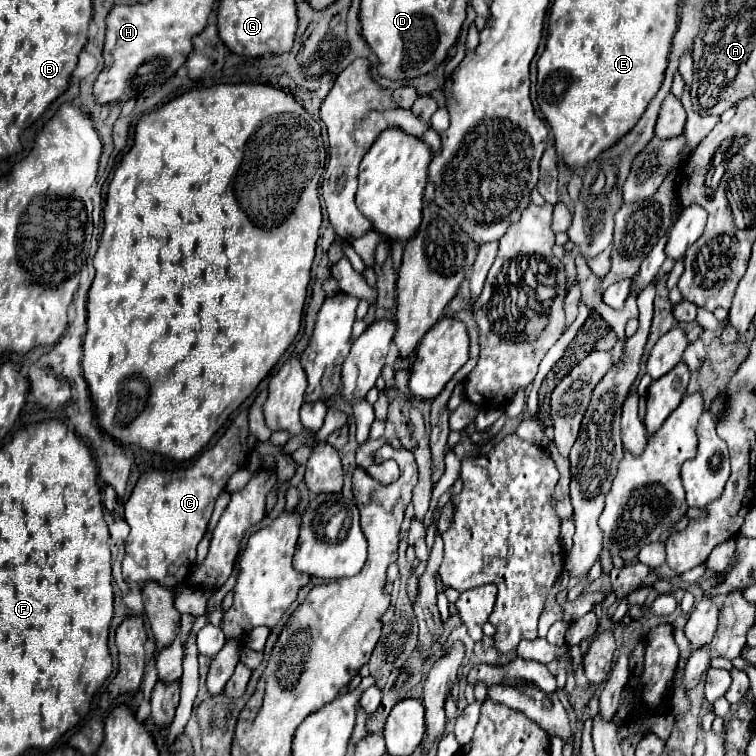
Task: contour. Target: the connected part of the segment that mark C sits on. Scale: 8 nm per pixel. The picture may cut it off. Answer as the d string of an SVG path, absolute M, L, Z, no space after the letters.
M242 411L218 439L218 443L206 449L188 469L180 471L148 471L140 475L132 495L126 501L126 521L132 527L126 539L126 557L122 561L124 581L132 587L142 587L148 581L160 583L166 589L176 589L188 573L188 567L196 561L196 545L208 529L208 521L214 509L214 501L232 473L236 473L246 461L246 437L248 437L248 413Z

